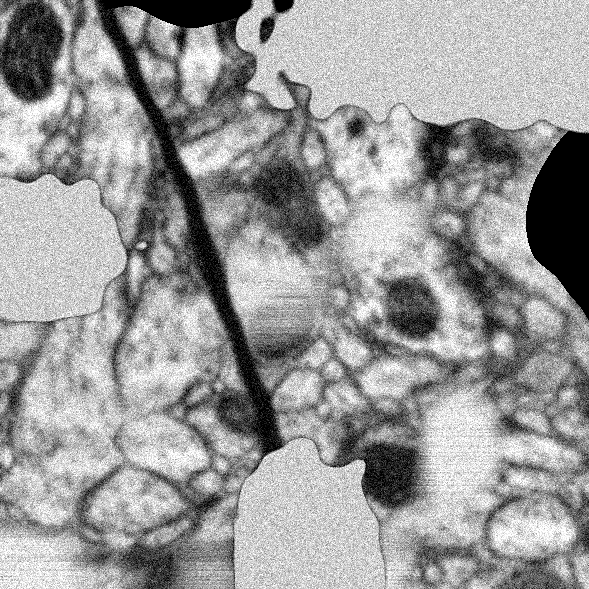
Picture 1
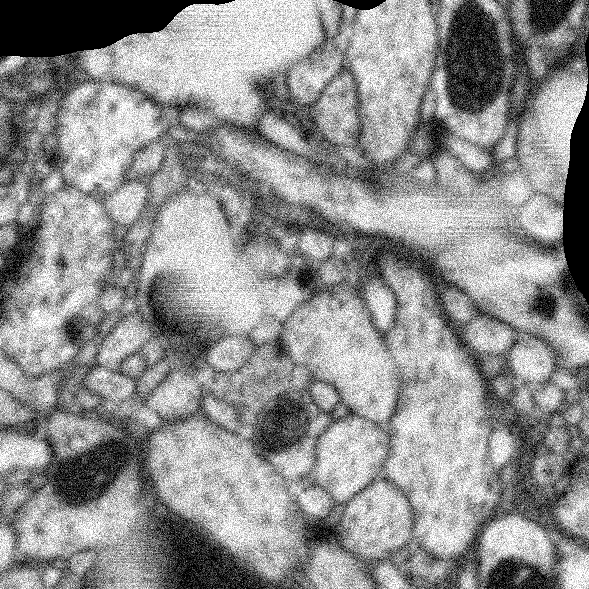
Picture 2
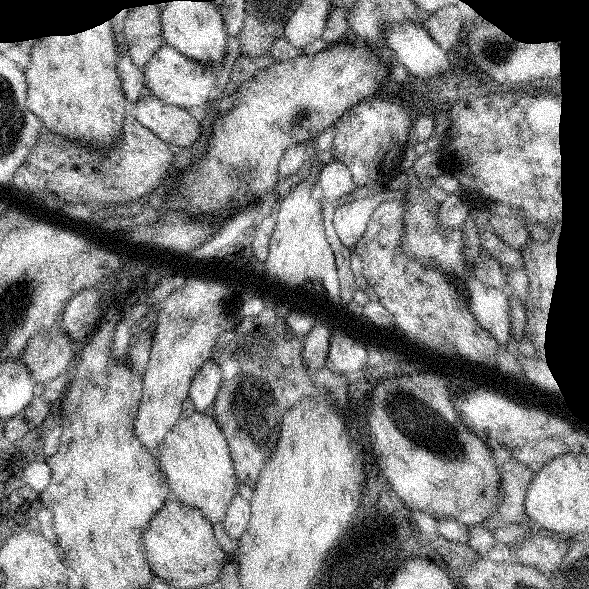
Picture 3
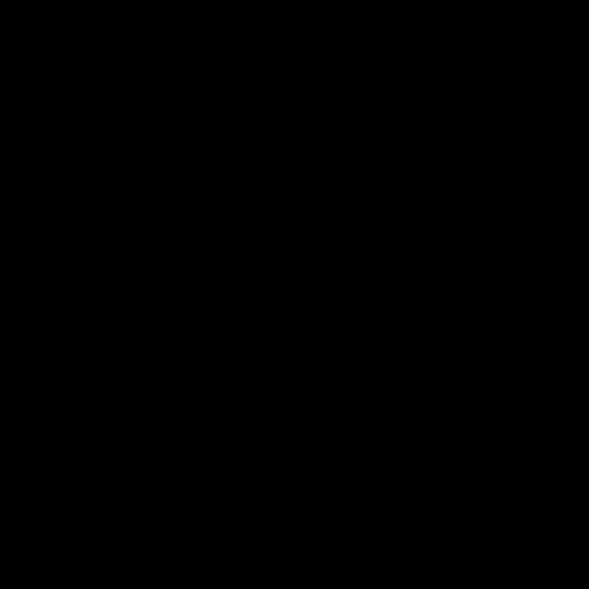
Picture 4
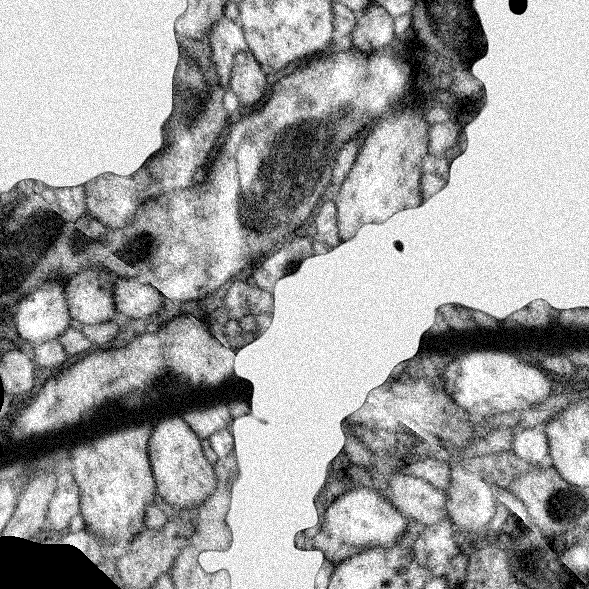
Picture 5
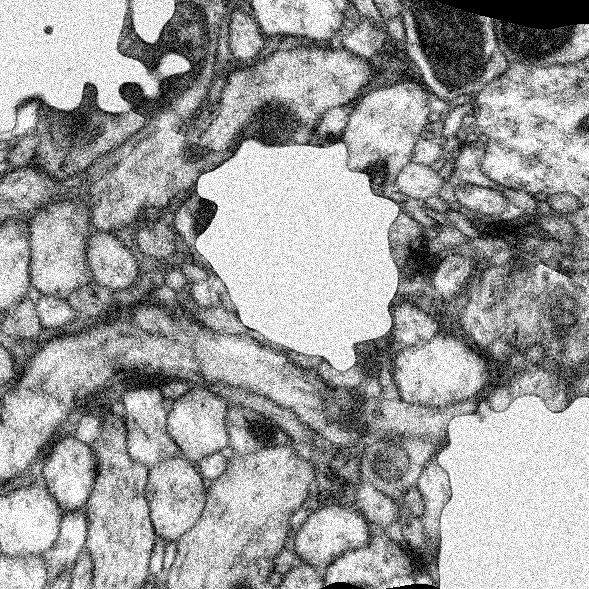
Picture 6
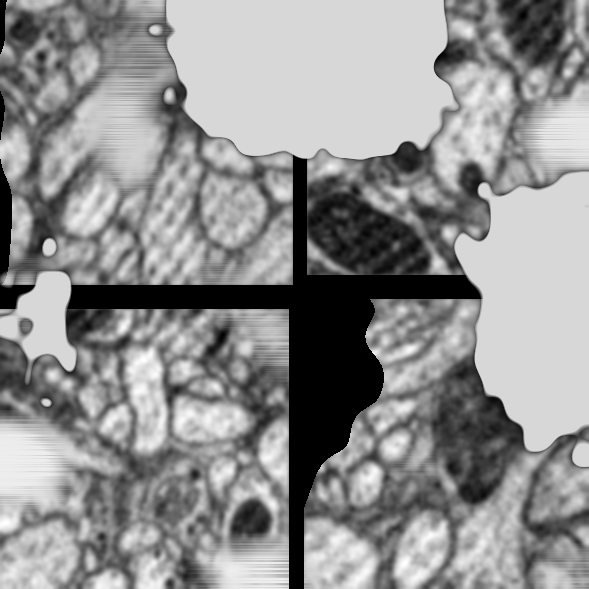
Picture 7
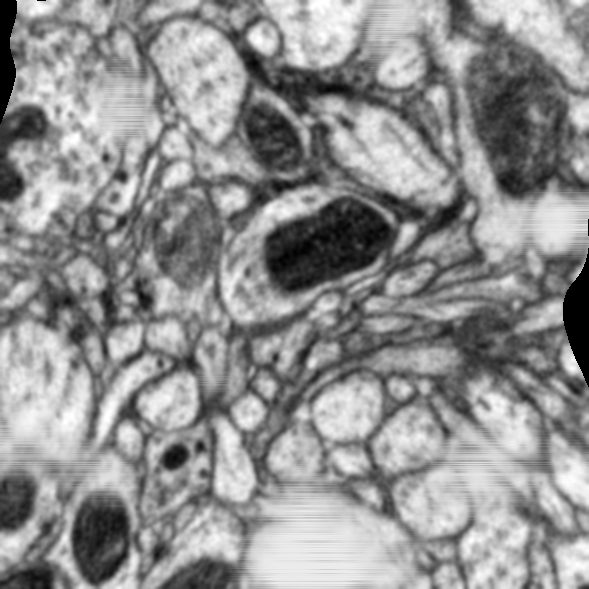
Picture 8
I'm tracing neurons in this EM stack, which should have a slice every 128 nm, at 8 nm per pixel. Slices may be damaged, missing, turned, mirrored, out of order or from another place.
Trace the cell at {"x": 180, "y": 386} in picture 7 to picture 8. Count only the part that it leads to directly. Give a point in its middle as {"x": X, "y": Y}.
{"x": 177, "y": 340}

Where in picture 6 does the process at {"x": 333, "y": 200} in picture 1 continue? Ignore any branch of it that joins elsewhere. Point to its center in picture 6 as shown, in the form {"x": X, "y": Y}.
{"x": 416, "y": 181}

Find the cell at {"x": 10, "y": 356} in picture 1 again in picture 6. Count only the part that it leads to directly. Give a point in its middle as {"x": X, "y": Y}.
{"x": 57, "y": 232}

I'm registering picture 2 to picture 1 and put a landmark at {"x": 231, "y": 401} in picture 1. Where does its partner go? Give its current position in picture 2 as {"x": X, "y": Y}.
{"x": 288, "y": 399}

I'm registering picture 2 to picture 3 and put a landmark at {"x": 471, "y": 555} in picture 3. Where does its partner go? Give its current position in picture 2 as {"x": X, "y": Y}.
{"x": 79, "y": 582}

